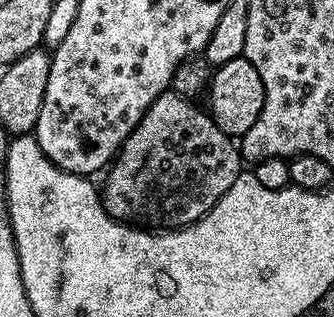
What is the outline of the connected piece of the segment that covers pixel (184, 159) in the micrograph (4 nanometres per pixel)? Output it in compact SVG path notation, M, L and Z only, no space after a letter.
M167 90L148 106L144 118L132 130L130 137L118 149L105 173L106 185L101 185L100 199L102 207L106 209L107 216L112 220L123 222L142 222L155 216L162 220L161 227L166 230L185 228L186 225L196 222L236 182L236 178L244 171L244 161L239 145L210 117L209 111L197 108L193 99Z

